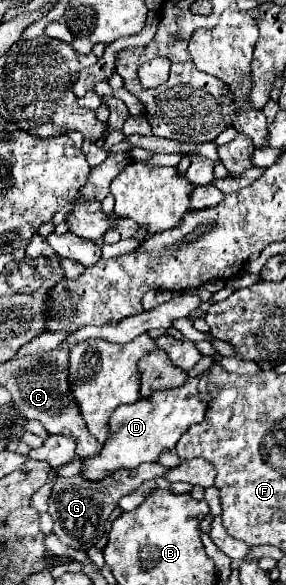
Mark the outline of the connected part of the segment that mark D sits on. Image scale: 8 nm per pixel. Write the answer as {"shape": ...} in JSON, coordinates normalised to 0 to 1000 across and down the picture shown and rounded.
{"shape":[[[699,643],[657,646],[629,663],[587,663],[587,667],[538,667],[517,680],[490,680],[469,691],[420,694],[385,711],[385,732],[392,745],[364,759],[357,773],[336,783],[294,786],[301,807],[294,817],[315,821],[357,821],[385,807],[406,803],[469,803],[497,790],[545,790],[552,776],[580,766],[608,766],[622,749],[664,732],[664,725],[706,721],[706,711],[720,708],[727,677],[706,677],[692,663]]]}

